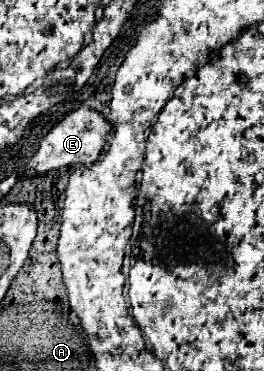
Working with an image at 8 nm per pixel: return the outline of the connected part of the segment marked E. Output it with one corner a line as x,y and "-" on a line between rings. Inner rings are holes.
80,107
80,109
72,111
70,115
66,115
60,123
56,123
46,133
46,137
40,141
40,147
34,153
34,157
28,161
28,165
30,165
30,169
34,169
37,175
68,167
68,165
90,165
98,159
110,133
112,133
112,125
96,109

